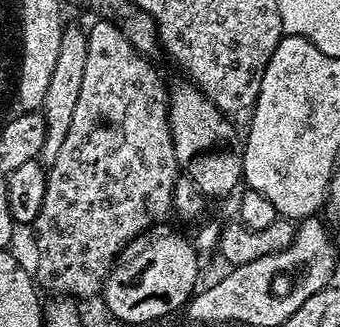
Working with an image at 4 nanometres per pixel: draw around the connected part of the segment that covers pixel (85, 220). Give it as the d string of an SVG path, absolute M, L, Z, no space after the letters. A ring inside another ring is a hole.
M97 21L93 29L88 34L86 71L79 101L63 147L55 163L48 166L47 195L43 195L43 207L31 226L31 232L37 236L35 277L40 288L57 289L53 291L74 299L93 297L96 293L98 296L115 262L126 252L124 249L140 233L173 213L173 188L179 176L169 126L167 85L161 82L150 58L137 51L113 21ZM97 49L105 57L97 57ZM118 51L128 51L133 57L117 57Z

